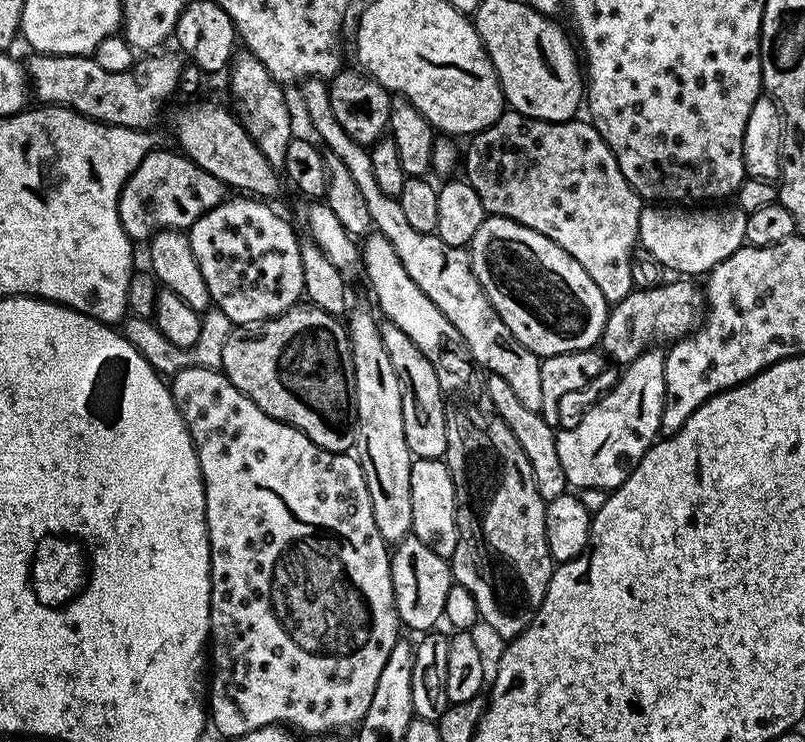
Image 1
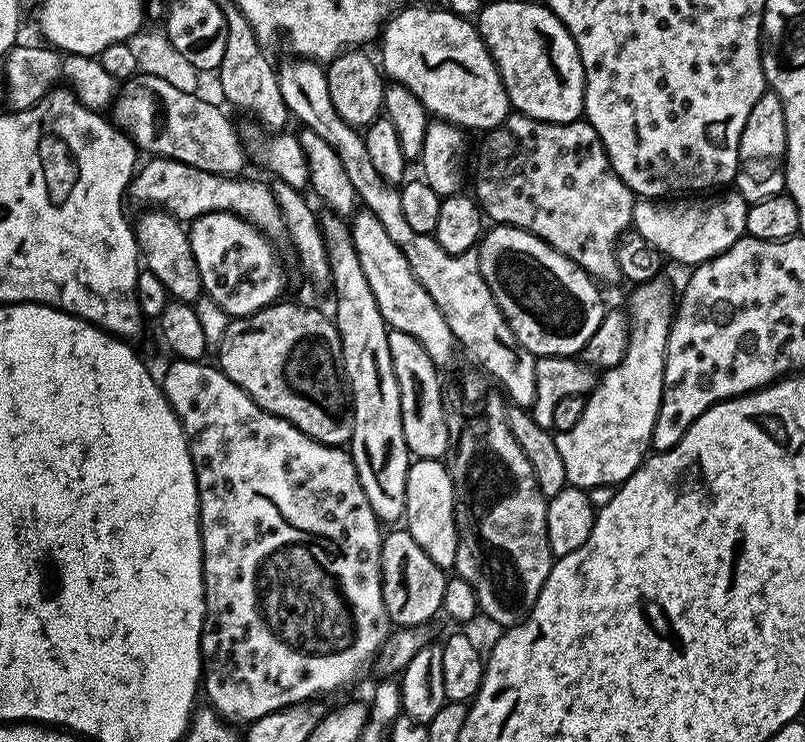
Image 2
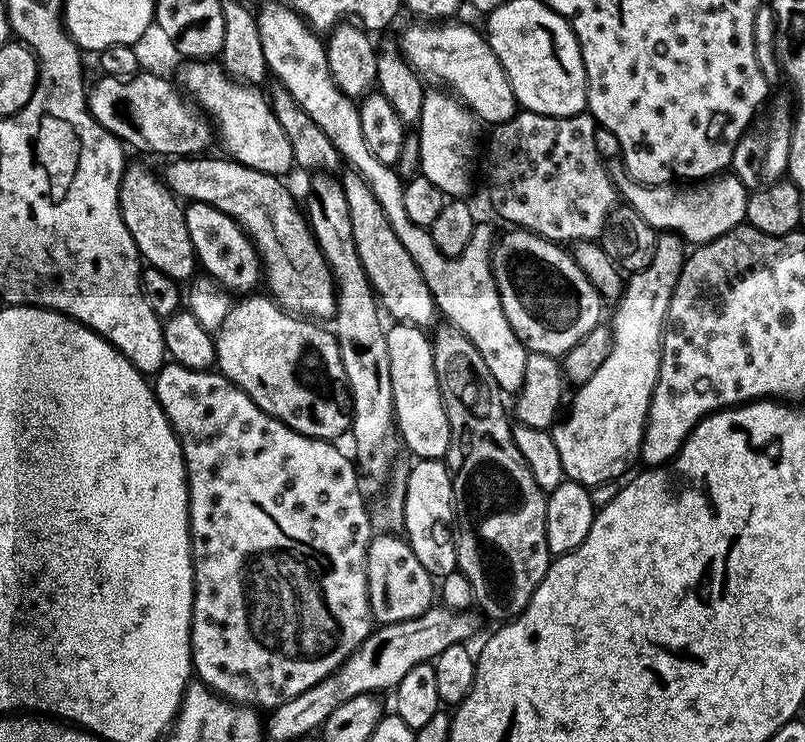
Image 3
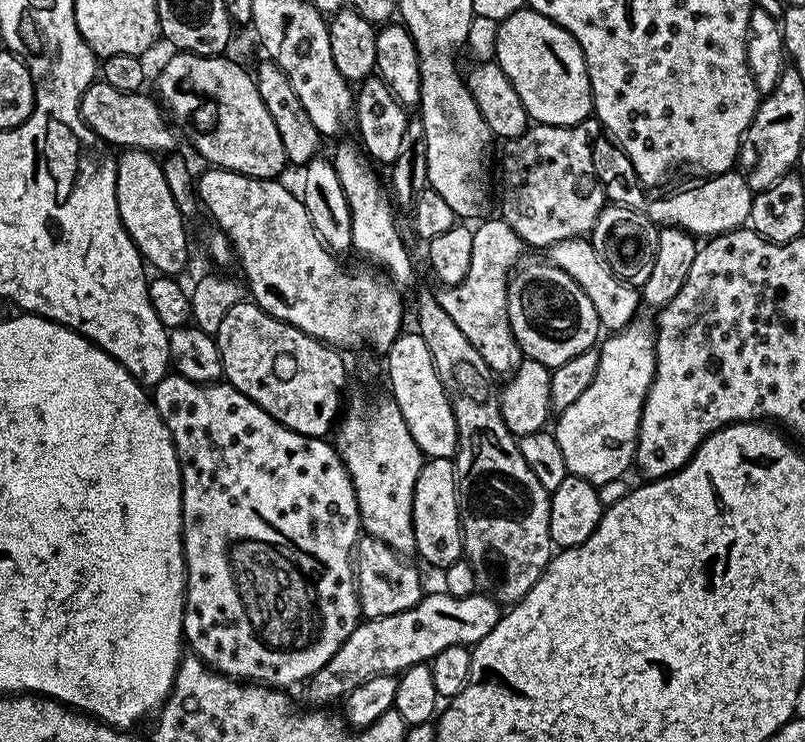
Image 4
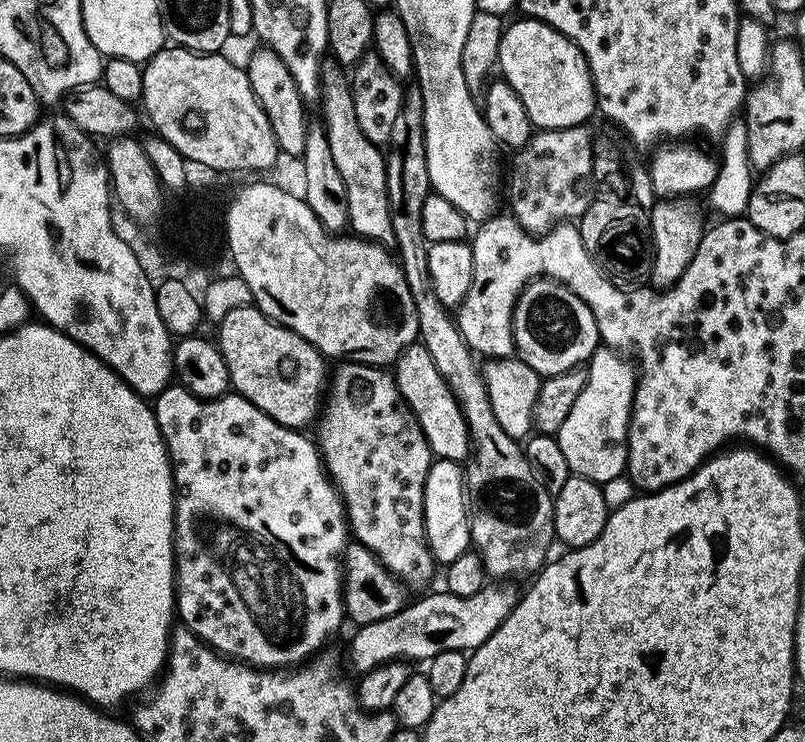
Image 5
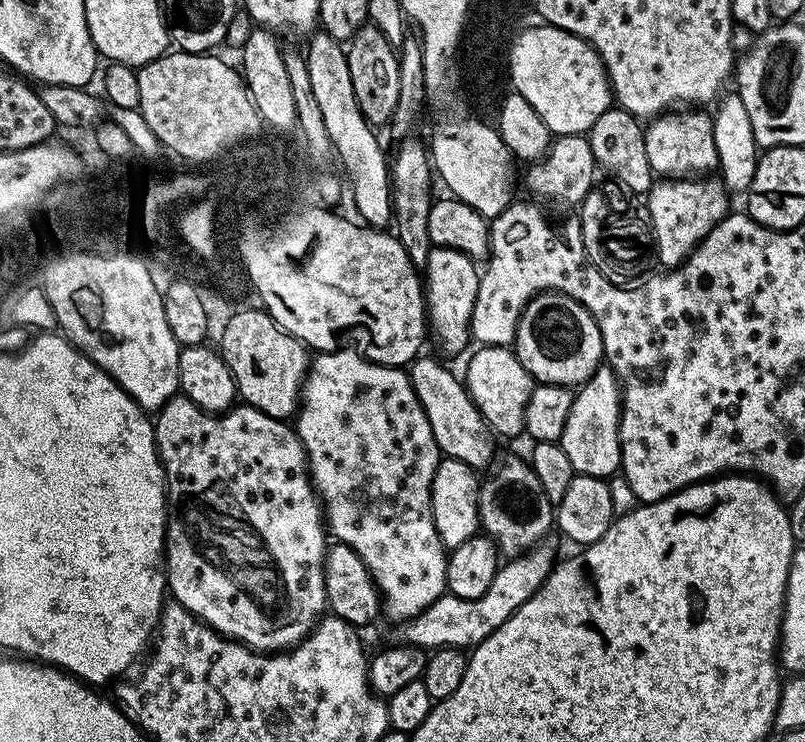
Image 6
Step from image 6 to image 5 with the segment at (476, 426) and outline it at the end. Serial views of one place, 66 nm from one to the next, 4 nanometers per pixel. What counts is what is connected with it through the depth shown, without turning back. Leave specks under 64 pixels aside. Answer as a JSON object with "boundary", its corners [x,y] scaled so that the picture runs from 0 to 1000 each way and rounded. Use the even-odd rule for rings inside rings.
{"boundary":[[[518,461],[492,485],[489,505],[499,536],[507,544],[507,551],[522,571],[524,585],[534,601],[538,616],[549,620],[576,623],[584,615],[584,594],[581,590],[581,570],[559,526],[559,520],[544,504],[544,493],[534,482],[534,472]]]}

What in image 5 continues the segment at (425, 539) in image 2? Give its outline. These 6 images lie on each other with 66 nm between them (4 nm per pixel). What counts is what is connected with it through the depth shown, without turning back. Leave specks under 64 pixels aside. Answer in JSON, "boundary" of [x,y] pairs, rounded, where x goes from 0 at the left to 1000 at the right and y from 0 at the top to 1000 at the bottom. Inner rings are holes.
{"boundary":[[[538,619],[529,639],[529,655],[524,666],[524,693],[532,740],[543,761],[561,760],[583,744],[586,733],[586,709],[581,693],[579,636],[568,621]]]}

